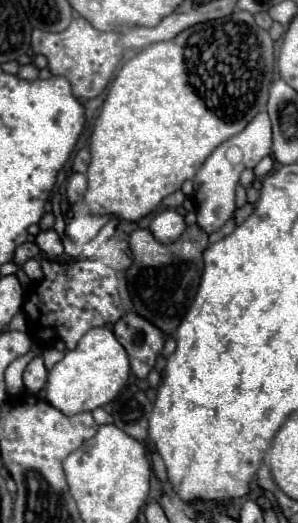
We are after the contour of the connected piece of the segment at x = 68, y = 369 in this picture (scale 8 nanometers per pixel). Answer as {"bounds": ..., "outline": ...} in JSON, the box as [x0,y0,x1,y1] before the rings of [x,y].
{"bounds":[46,328,130,416],"outline":[[[92,328],[88,330],[78,346],[48,372],[46,382],[46,400],[66,416],[76,416],[80,412],[92,412],[100,406],[106,406],[116,398],[130,376],[128,354],[116,340],[110,328]]]}

